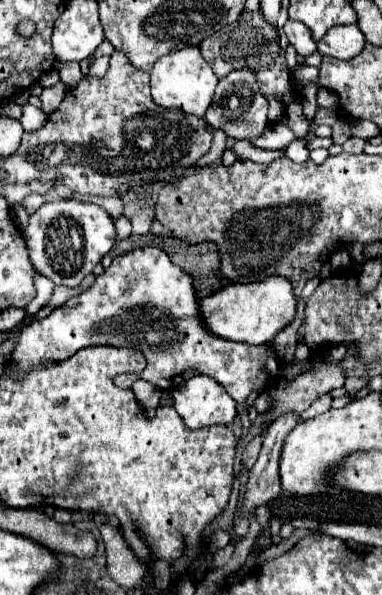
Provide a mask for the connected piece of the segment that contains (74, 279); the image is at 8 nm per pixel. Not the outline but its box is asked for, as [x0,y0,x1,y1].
[24,200,116,286]

